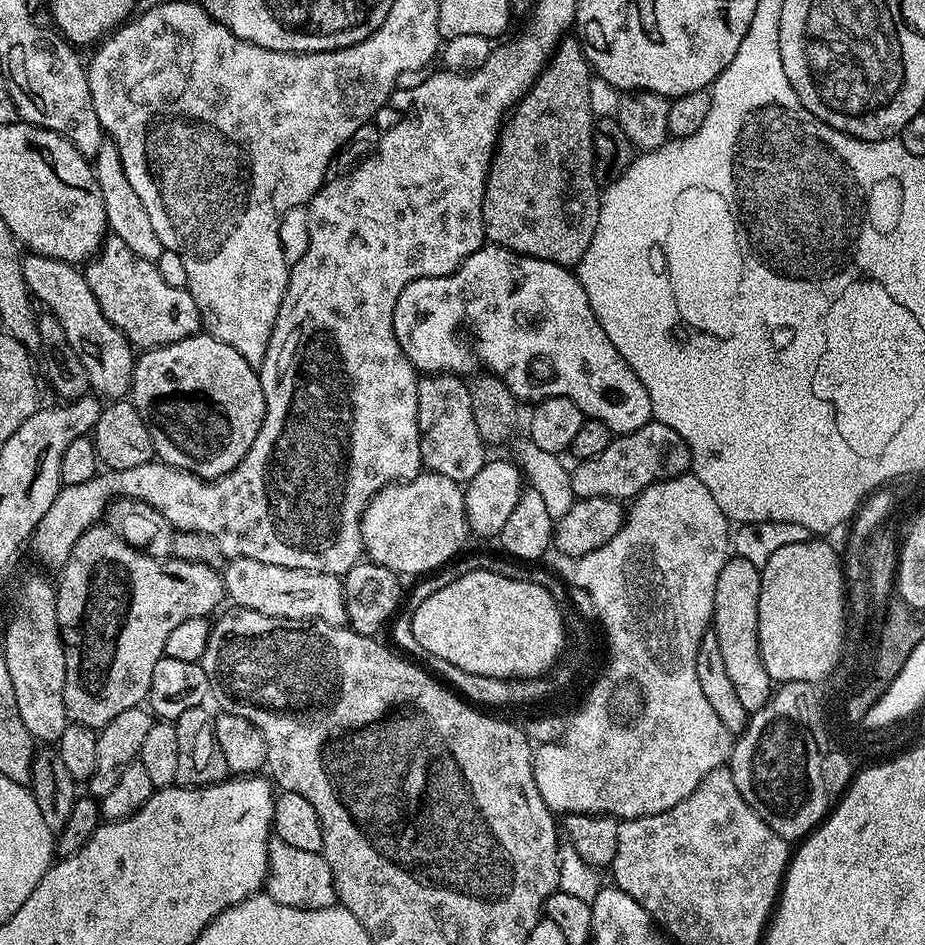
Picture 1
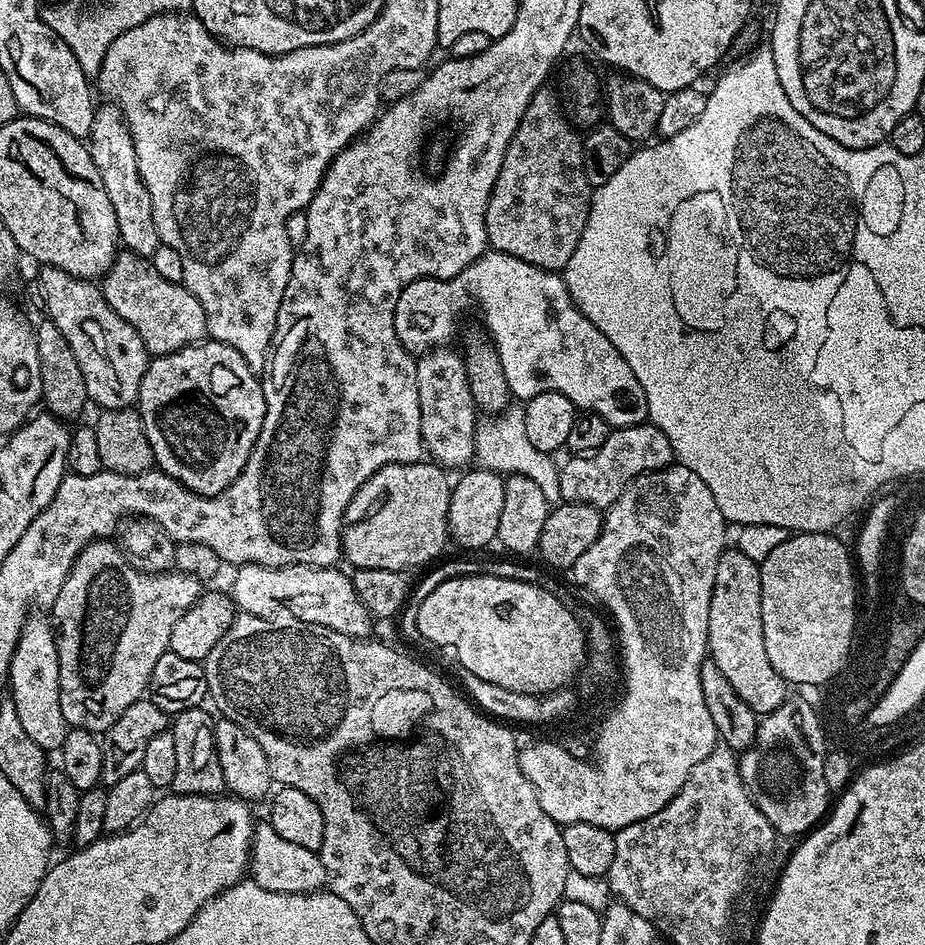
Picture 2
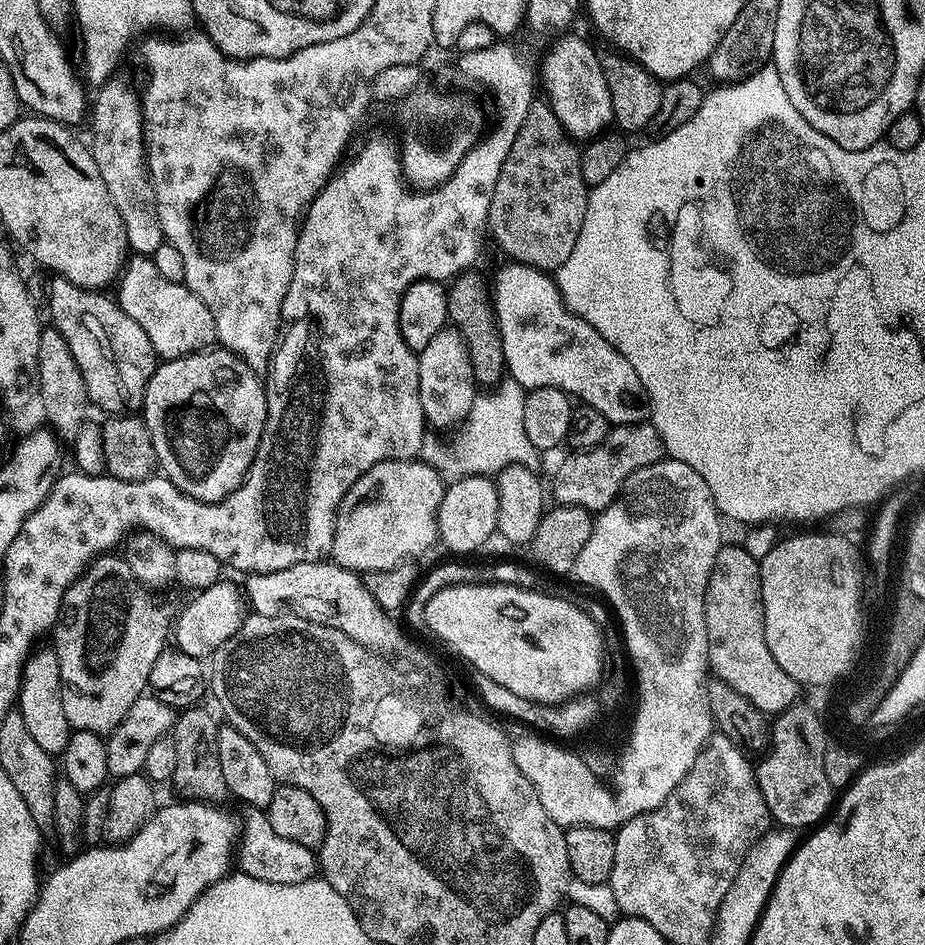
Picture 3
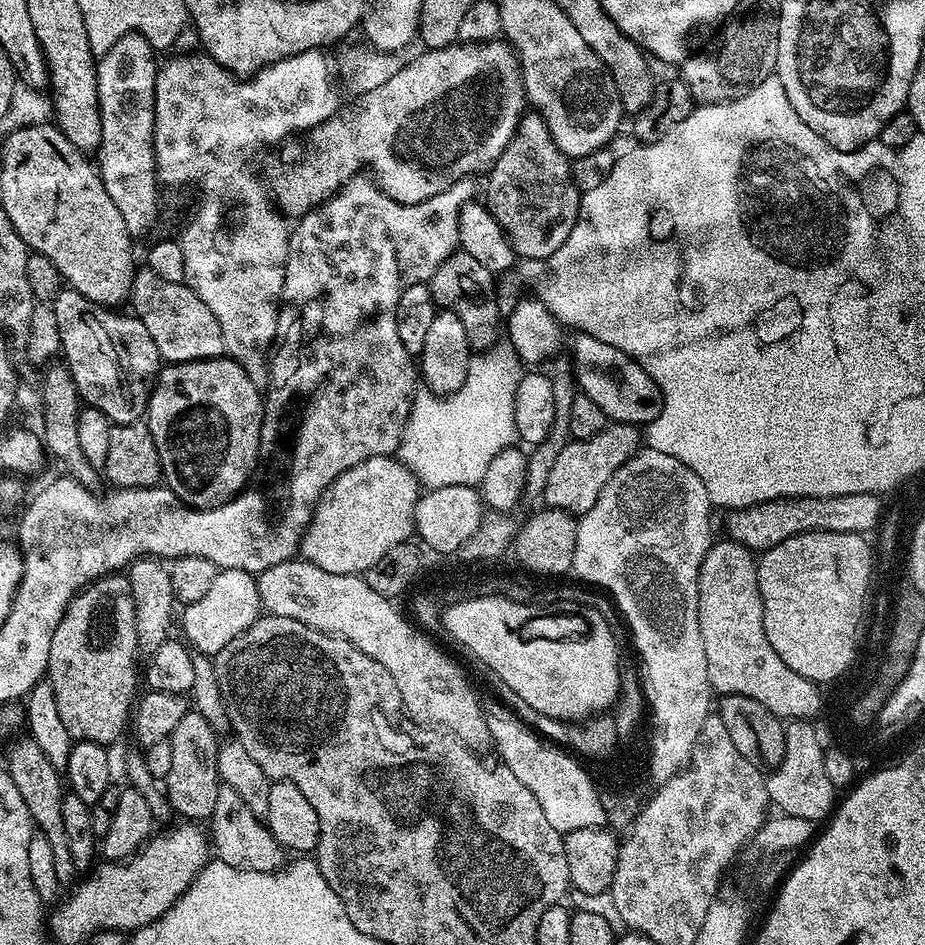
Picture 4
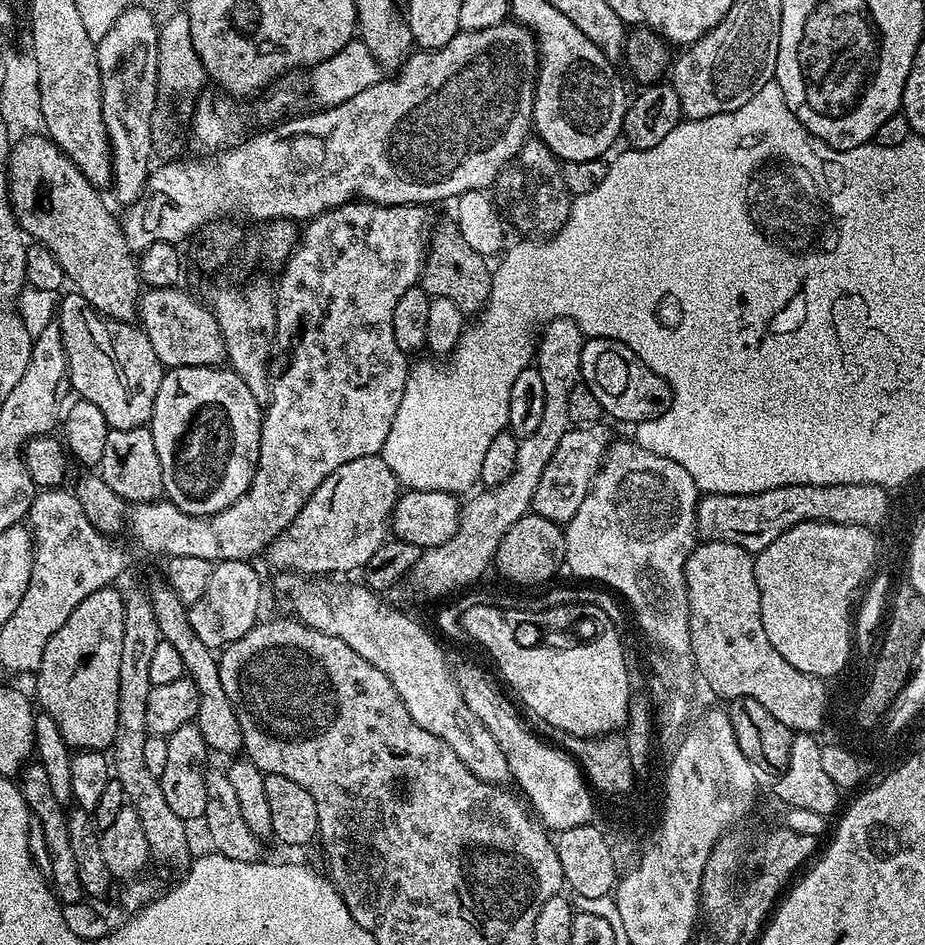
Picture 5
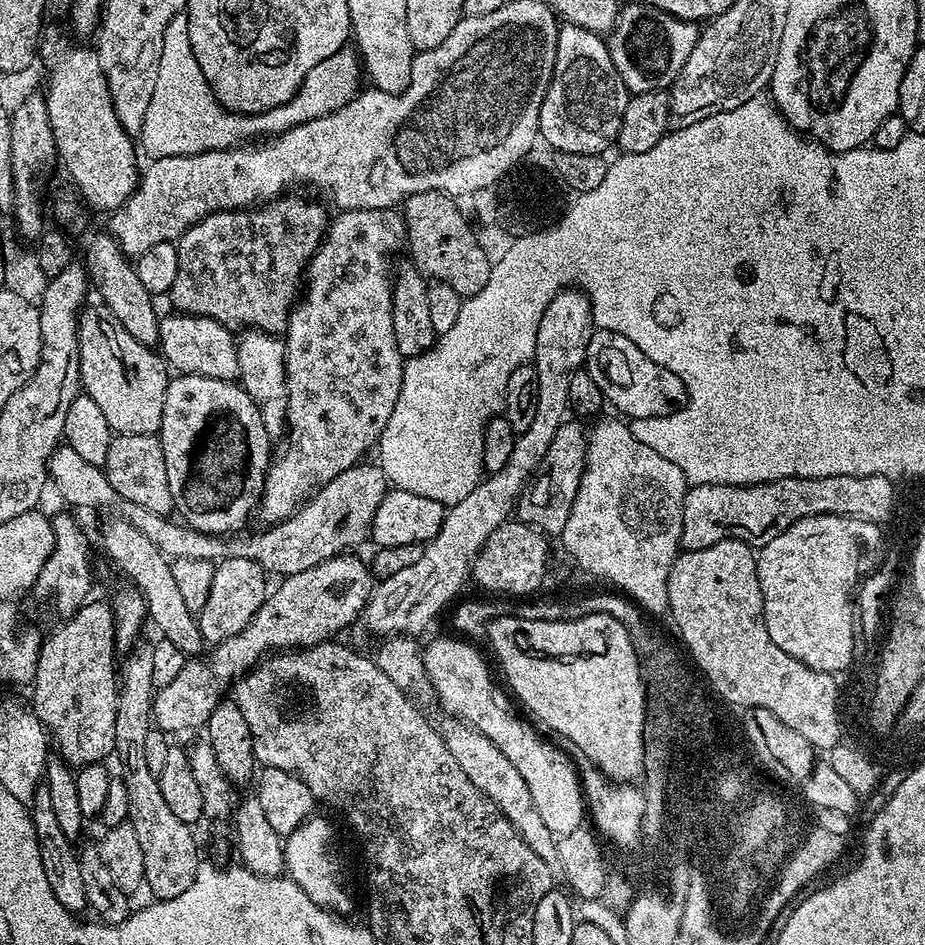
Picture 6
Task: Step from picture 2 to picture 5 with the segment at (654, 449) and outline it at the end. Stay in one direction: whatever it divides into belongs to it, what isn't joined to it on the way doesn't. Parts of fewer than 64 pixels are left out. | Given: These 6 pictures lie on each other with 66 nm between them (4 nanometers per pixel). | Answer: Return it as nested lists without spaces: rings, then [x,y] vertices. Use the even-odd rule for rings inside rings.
[[[603,423],[572,426],[566,434],[562,434],[562,442],[558,442],[558,450],[554,450],[550,466],[542,470],[542,482],[538,482],[538,490],[534,490],[531,511],[535,515],[550,518],[550,522],[563,526],[570,522],[570,518],[574,518],[574,514],[578,514],[578,506],[582,506],[582,498],[586,498],[591,490],[614,440],[614,436],[604,427]]]

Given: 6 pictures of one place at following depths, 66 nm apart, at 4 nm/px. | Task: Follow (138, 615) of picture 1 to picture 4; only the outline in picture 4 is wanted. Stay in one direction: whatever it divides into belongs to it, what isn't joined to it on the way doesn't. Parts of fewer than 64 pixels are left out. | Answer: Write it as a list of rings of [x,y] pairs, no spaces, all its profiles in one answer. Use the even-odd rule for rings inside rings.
[[[113,574],[99,576],[85,588],[77,592],[76,597],[68,604],[62,614],[62,622],[58,622],[58,630],[54,630],[54,638],[50,642],[50,658],[48,659],[47,683],[54,690],[54,698],[58,702],[58,714],[66,730],[70,730],[73,741],[89,740],[95,744],[112,746],[112,743],[129,727],[130,713],[134,708],[134,688],[138,684],[138,634],[136,633],[136,611],[134,598],[130,590],[127,575]]]

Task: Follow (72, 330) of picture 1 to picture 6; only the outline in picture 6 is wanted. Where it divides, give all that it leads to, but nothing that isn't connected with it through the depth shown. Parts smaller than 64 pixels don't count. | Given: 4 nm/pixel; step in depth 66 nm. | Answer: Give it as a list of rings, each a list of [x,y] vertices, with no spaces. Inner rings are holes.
[[[96,312],[80,314],[80,383],[83,391],[106,414],[106,422],[116,434],[159,433],[162,426],[162,406],[170,369],[155,347],[138,342],[121,324],[103,318]]]

